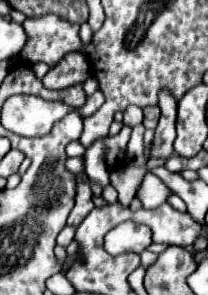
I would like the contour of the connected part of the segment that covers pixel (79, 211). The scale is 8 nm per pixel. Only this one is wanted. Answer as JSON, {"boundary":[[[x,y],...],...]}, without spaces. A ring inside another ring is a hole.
{"boundary":[[[85,172],[77,174],[77,180],[79,180],[79,188],[77,188],[77,194],[75,194],[75,206],[69,214],[69,220],[67,224],[71,226],[79,226],[81,220],[93,210],[93,192],[91,192],[91,184],[89,184],[89,178]]]}

